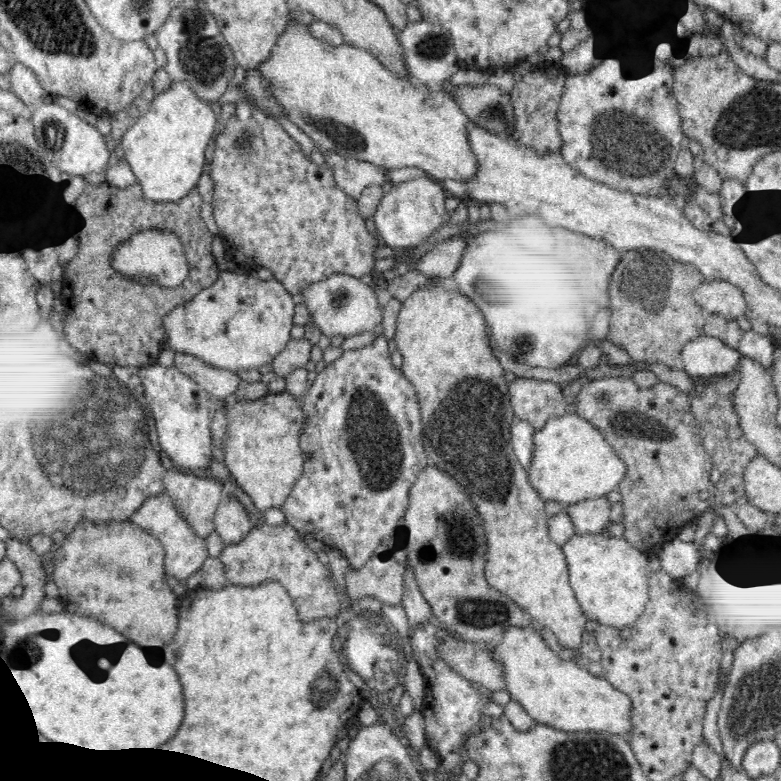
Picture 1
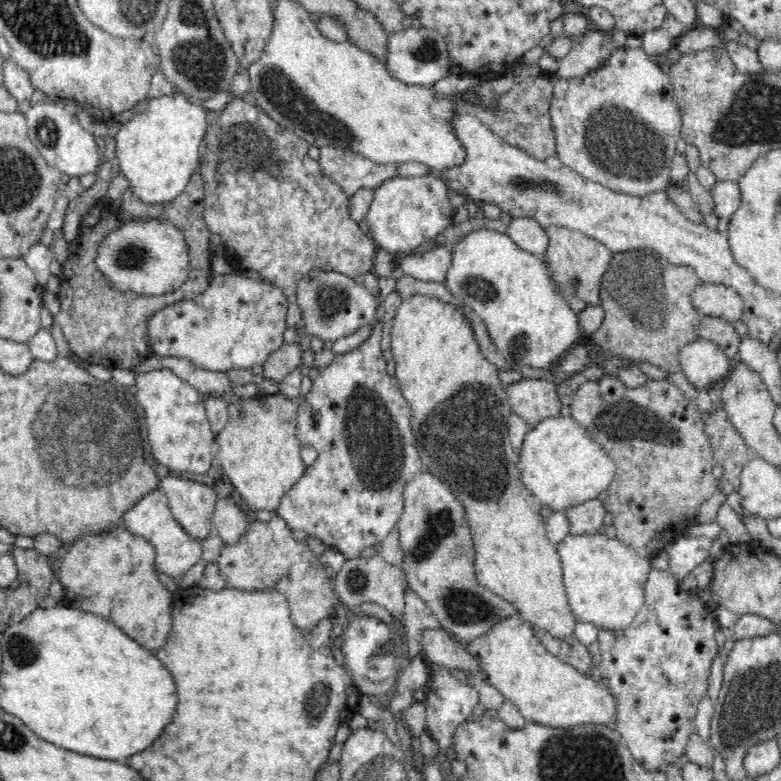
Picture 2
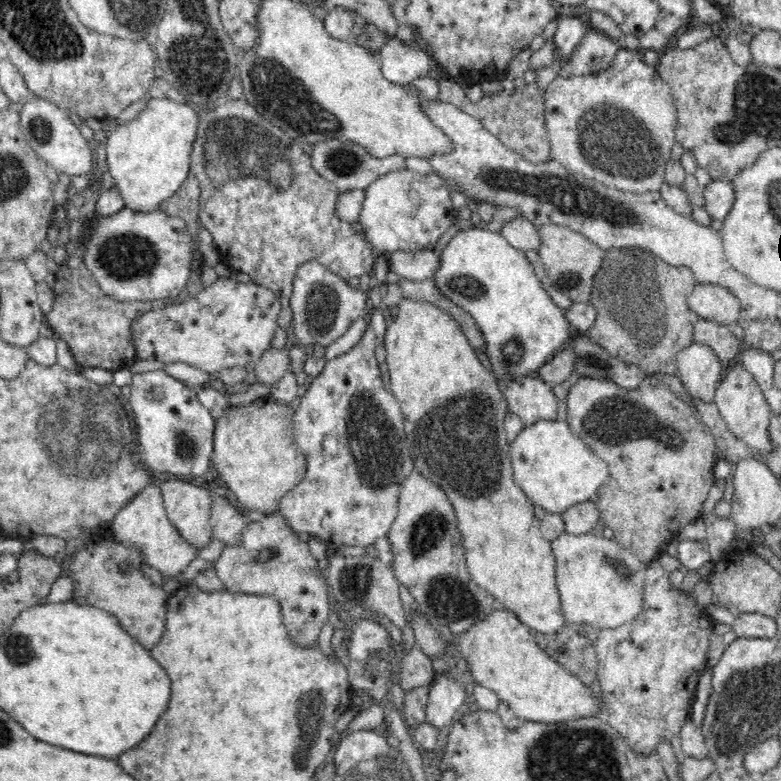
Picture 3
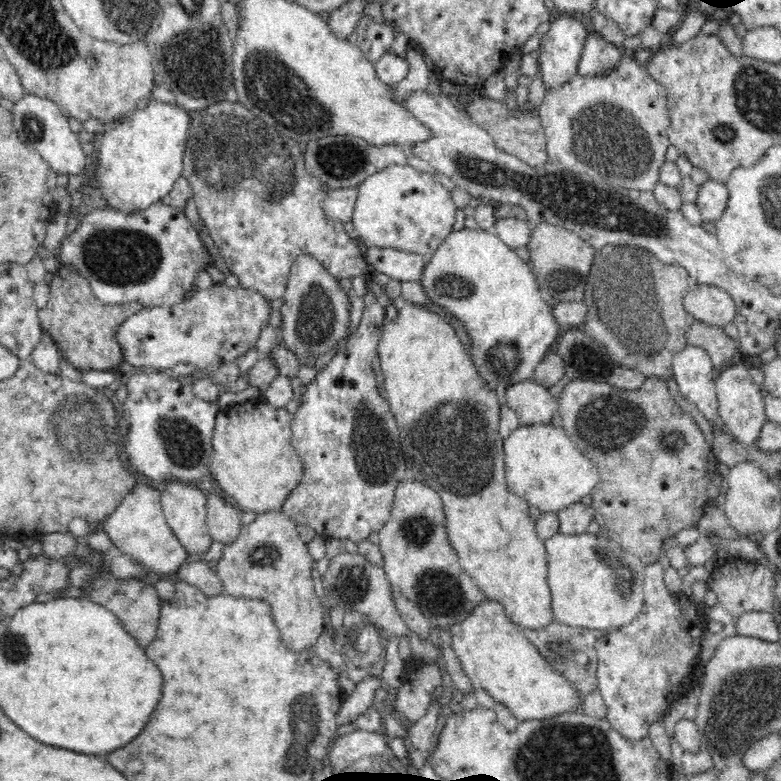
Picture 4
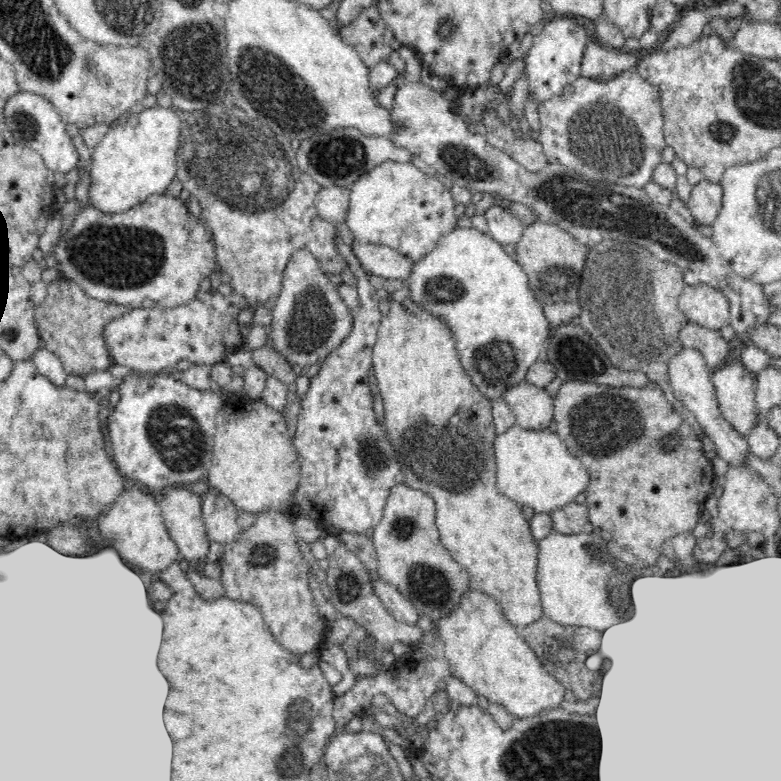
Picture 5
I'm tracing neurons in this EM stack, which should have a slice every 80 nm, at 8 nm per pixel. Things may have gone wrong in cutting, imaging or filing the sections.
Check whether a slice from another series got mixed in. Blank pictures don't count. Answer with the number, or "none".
none

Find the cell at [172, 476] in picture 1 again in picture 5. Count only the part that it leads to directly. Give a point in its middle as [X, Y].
[180, 508]

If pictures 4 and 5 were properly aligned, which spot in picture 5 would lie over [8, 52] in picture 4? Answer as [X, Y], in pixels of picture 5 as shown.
[8, 52]

